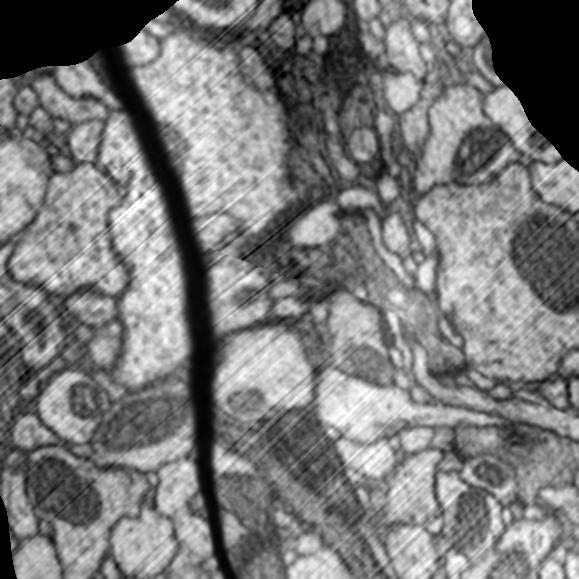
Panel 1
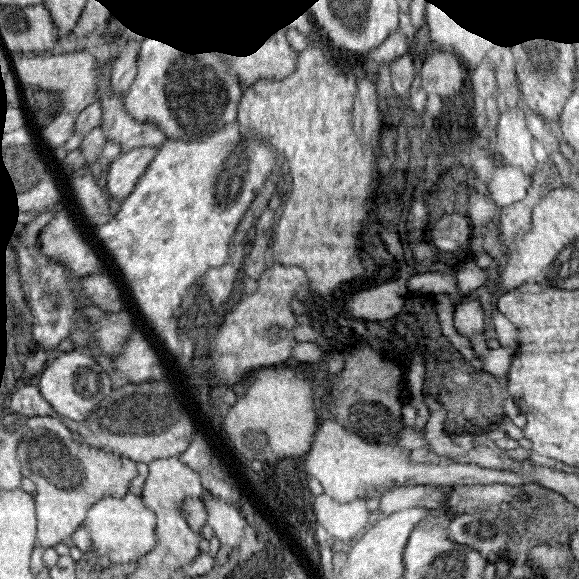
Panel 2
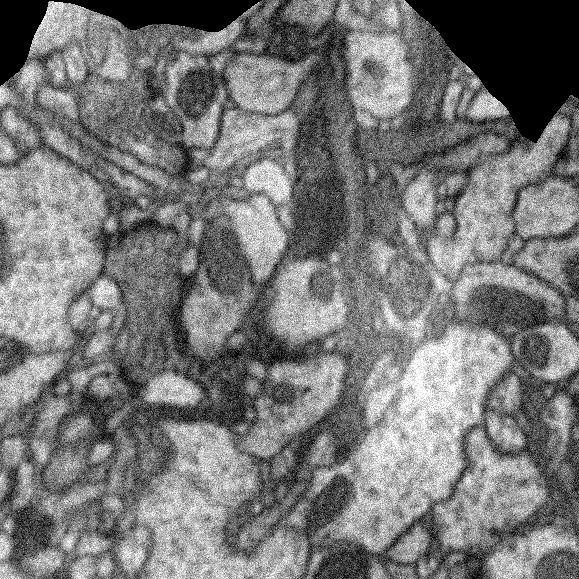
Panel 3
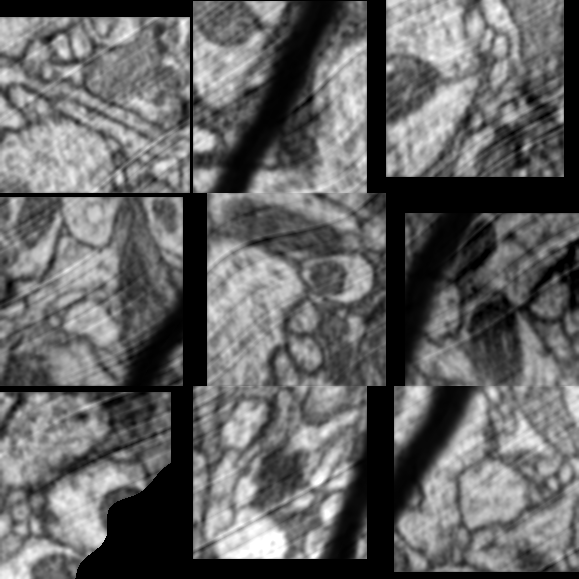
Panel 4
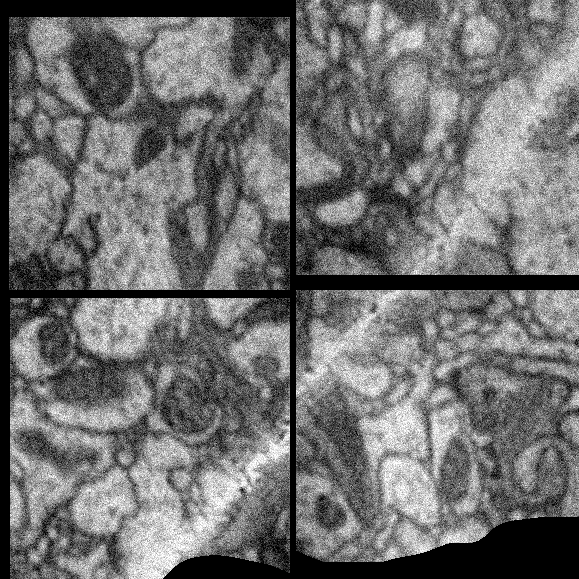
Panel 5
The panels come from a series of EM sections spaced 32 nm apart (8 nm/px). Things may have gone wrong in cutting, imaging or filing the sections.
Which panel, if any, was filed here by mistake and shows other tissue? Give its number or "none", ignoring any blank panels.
none

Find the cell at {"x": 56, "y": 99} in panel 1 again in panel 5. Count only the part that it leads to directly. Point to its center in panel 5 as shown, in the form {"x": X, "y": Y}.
{"x": 48, "y": 102}

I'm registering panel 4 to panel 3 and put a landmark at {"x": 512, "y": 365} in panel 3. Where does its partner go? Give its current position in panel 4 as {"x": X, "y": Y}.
{"x": 304, "y": 290}

